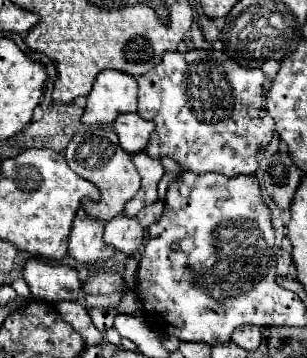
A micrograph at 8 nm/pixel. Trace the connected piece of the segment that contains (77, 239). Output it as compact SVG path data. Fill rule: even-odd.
M79 209L69 233L69 255L81 263L101 263L113 257L111 245L105 245L103 241L103 221L97 221Z

